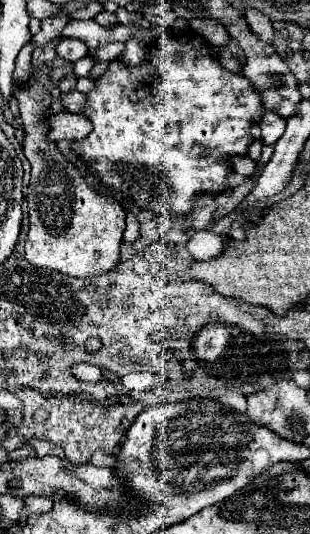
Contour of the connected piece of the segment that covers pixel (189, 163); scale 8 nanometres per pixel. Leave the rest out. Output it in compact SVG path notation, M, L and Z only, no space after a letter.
M193 30L185 34L163 36L149 48L149 60L139 68L123 68L115 60L109 70L95 82L95 90L87 94L89 102L83 110L93 122L93 132L75 142L73 150L89 162L103 184L123 192L133 204L151 204L159 216L183 216L191 212L191 196L197 192L227 190L225 176L229 158L247 154L251 138L251 122L265 112L259 94L251 88L243 74L221 68L209 44Z

